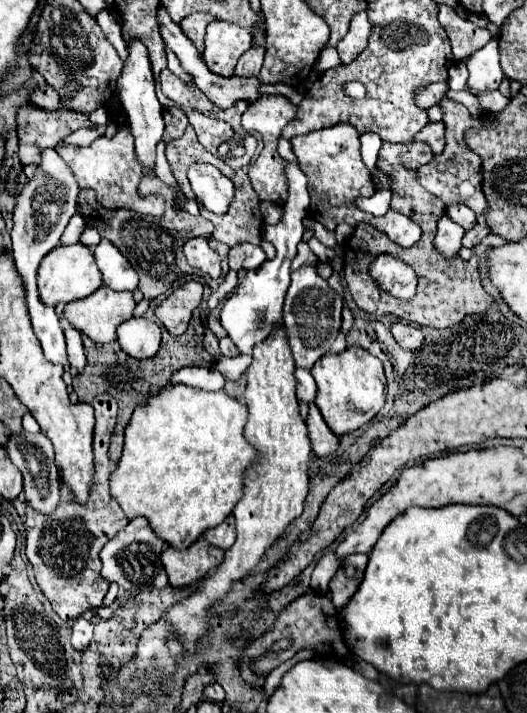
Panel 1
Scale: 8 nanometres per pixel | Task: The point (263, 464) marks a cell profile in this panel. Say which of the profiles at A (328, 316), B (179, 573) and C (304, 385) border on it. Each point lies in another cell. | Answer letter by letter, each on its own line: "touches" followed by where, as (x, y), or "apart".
A: touches (289, 347)
B: touches (214, 569)
C: touches (295, 384)

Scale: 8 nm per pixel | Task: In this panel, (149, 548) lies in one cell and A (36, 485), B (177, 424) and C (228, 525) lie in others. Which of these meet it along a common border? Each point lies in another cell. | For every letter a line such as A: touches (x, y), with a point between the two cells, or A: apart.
A: apart
B: touches (150, 528)
C: apart

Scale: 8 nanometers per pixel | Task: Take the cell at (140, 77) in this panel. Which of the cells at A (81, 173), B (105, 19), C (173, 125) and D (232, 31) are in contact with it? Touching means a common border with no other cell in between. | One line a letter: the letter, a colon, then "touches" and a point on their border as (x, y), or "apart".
A: touches (135, 152)
B: touches (126, 50)
C: touches (164, 124)
D: apart

